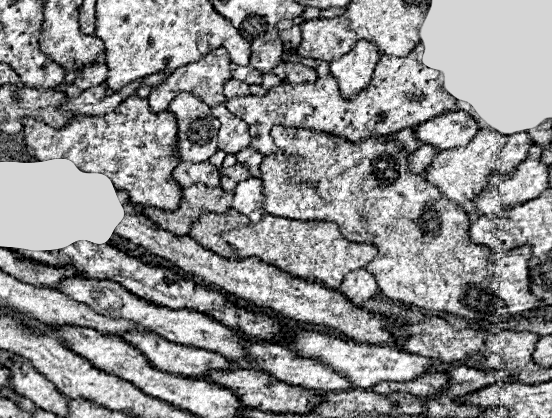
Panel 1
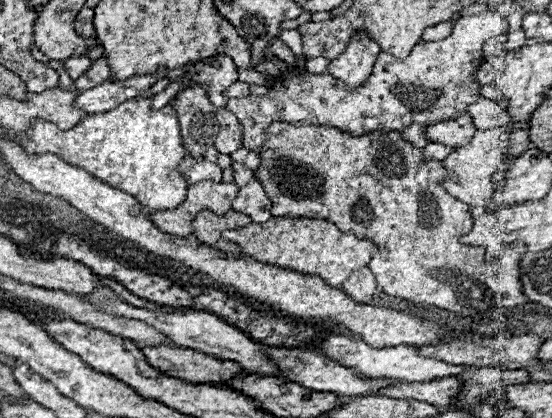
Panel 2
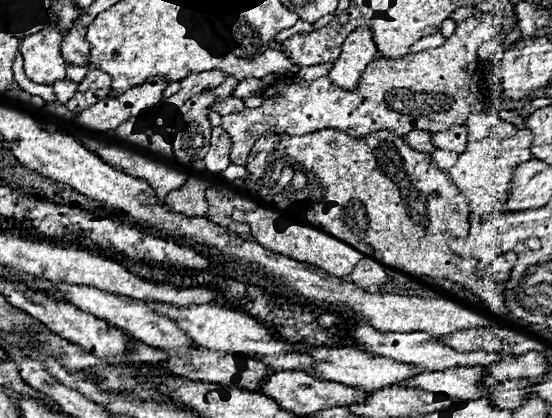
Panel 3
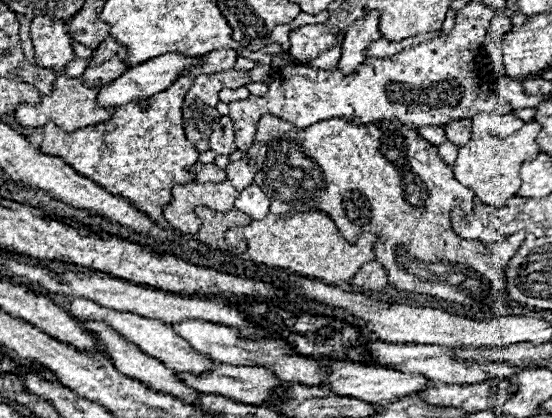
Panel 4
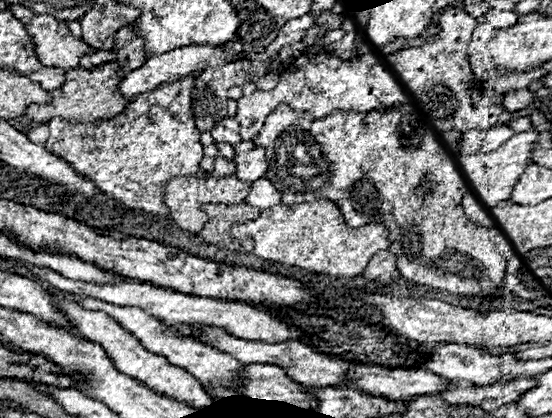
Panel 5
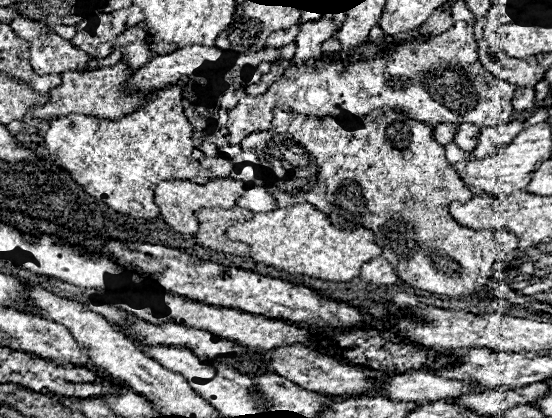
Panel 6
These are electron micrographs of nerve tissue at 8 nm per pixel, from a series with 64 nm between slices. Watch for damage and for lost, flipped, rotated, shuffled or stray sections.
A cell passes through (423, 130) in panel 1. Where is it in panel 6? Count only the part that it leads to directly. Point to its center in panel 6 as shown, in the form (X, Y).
(466, 136)

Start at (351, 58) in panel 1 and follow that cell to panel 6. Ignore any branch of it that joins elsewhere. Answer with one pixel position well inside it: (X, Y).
(363, 11)

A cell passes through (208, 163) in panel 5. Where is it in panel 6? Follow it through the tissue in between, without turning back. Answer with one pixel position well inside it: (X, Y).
(220, 167)

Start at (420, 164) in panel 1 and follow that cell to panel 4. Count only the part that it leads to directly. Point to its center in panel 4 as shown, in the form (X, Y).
(448, 152)

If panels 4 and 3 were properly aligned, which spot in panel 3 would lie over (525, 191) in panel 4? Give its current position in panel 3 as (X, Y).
(521, 201)

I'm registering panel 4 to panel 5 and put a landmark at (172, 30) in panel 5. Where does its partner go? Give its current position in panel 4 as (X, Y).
(165, 35)

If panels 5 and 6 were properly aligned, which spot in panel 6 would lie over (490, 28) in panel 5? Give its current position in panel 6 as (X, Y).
(499, 22)

